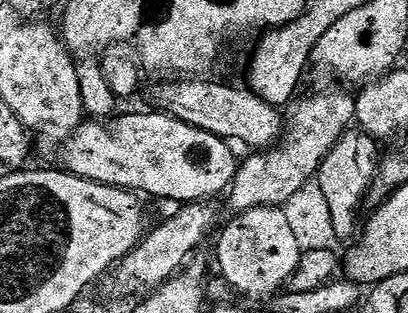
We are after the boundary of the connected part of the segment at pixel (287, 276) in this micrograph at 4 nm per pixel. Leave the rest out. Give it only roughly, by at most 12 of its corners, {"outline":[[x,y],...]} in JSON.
{"outline":[[259,206],[220,234],[224,282],[275,296],[302,251],[285,211]]}

